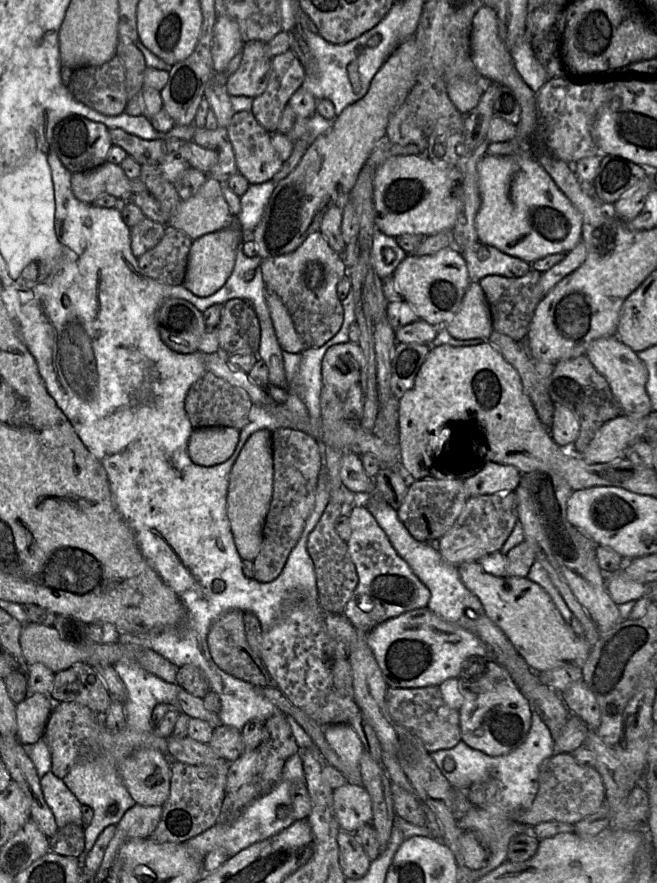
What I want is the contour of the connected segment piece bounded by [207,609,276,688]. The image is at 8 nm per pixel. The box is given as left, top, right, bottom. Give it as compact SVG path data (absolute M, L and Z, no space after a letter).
M238 609L226 611L211 625L207 634L207 643L215 664L228 674L249 682L256 687L276 688L276 683L262 665L259 655L250 647L244 626L244 612Z

